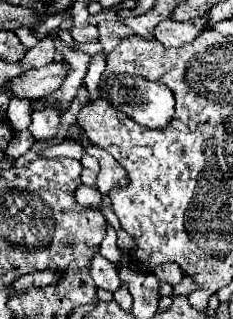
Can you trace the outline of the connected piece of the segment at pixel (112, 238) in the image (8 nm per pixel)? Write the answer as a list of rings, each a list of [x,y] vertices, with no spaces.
[[[112,224],[106,226],[106,236],[104,236],[102,244],[100,244],[100,254],[102,254],[106,260],[114,262],[114,264],[116,264],[116,258],[120,258],[120,254],[122,254],[120,248],[116,246],[116,230],[114,230]]]

